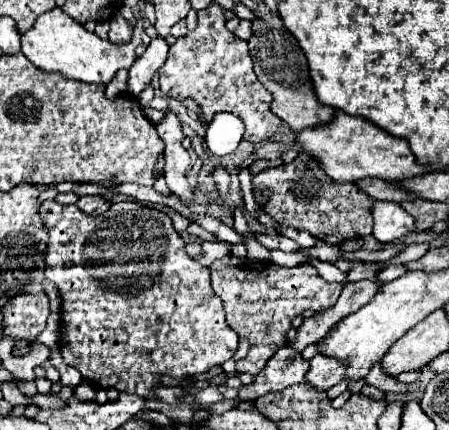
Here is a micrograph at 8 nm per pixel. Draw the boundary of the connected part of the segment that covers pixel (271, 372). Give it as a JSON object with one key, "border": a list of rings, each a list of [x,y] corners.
{"border":[[[285,344],[269,358],[267,366],[253,376],[251,384],[243,384],[239,388],[239,398],[255,402],[265,394],[281,392],[287,386],[303,384],[307,376],[307,366],[309,360],[305,360],[295,348]]]}

